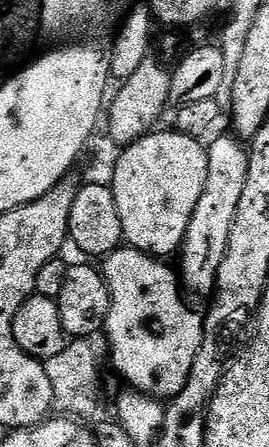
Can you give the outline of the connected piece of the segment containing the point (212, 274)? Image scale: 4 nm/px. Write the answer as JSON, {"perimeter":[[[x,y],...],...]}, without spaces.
{"perimeter":[[[233,134],[217,136],[209,141],[206,149],[208,178],[204,182],[204,194],[200,194],[200,202],[196,202],[192,222],[188,222],[188,230],[180,249],[180,280],[185,291],[206,297],[213,293],[218,283],[220,262],[224,262],[224,254],[228,250],[228,238],[232,234],[232,222],[240,206],[240,194],[244,194],[244,182],[248,182],[250,161],[247,145],[239,137]]]}

